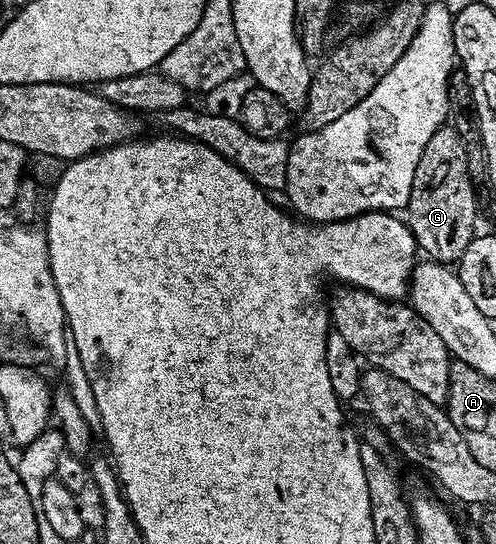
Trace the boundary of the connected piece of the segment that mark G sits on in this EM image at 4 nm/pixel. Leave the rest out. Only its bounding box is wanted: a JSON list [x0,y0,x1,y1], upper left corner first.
[405,127,477,263]

